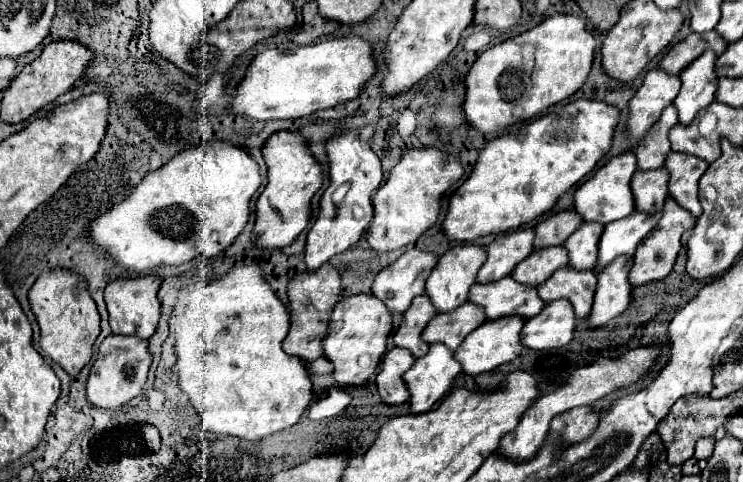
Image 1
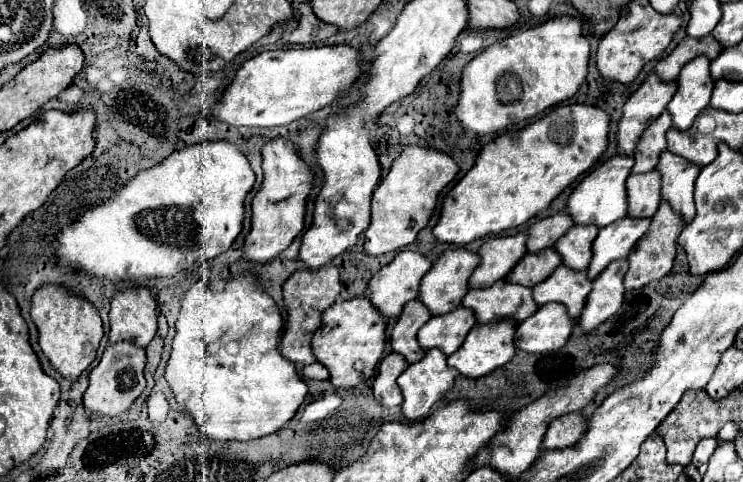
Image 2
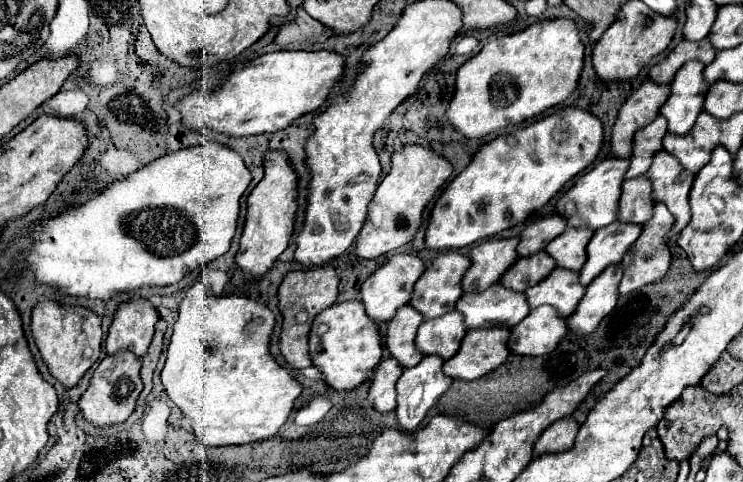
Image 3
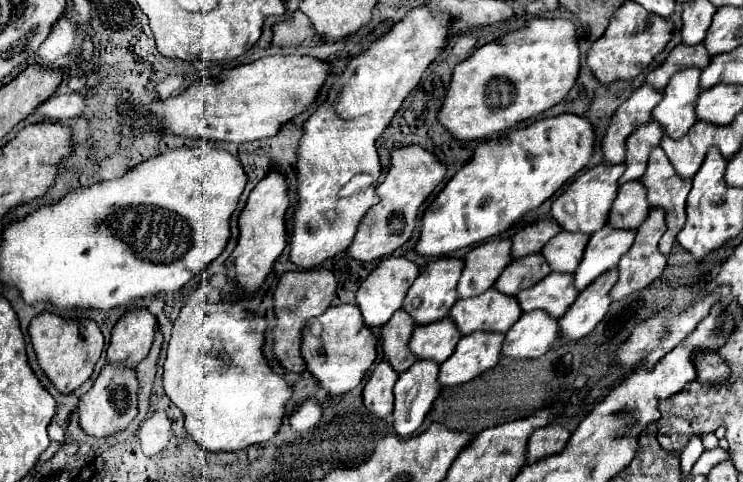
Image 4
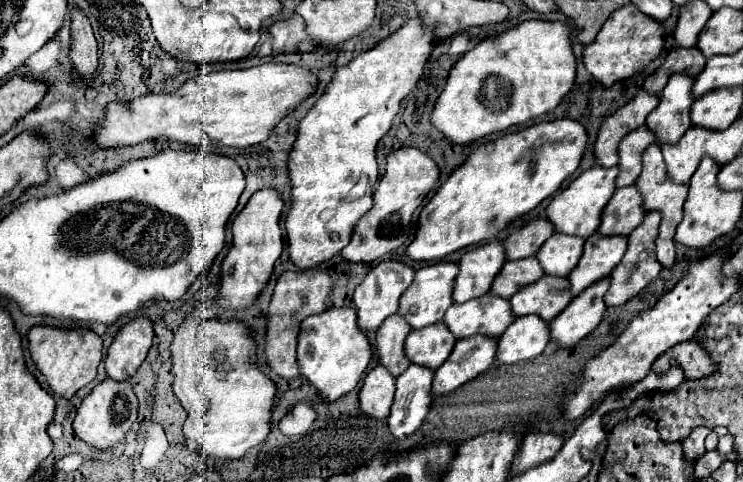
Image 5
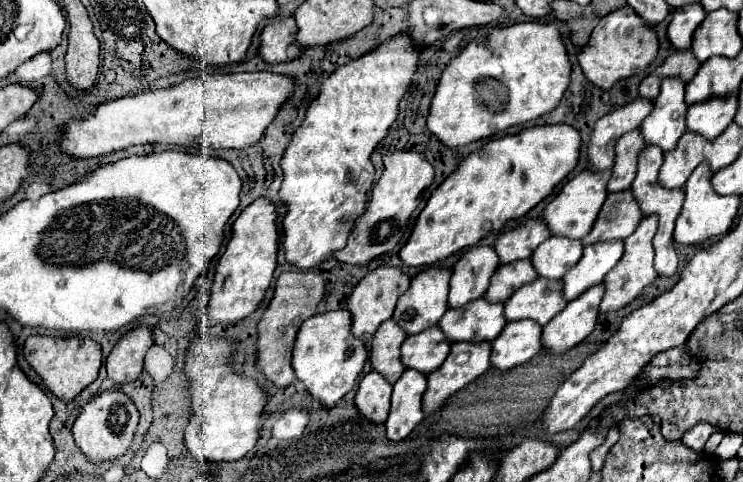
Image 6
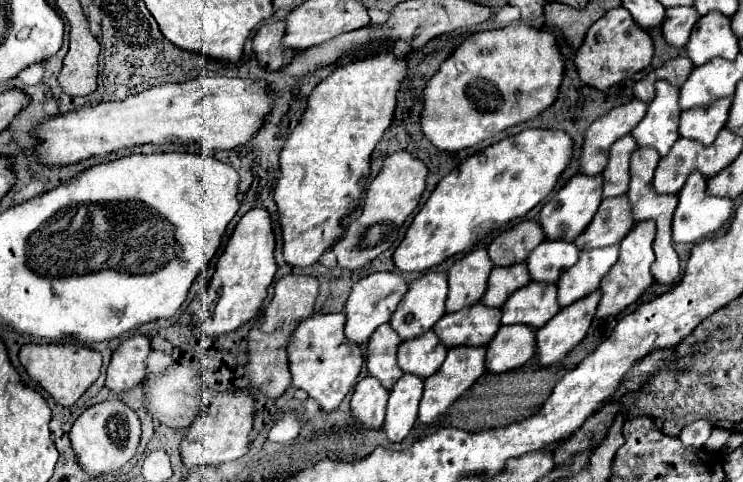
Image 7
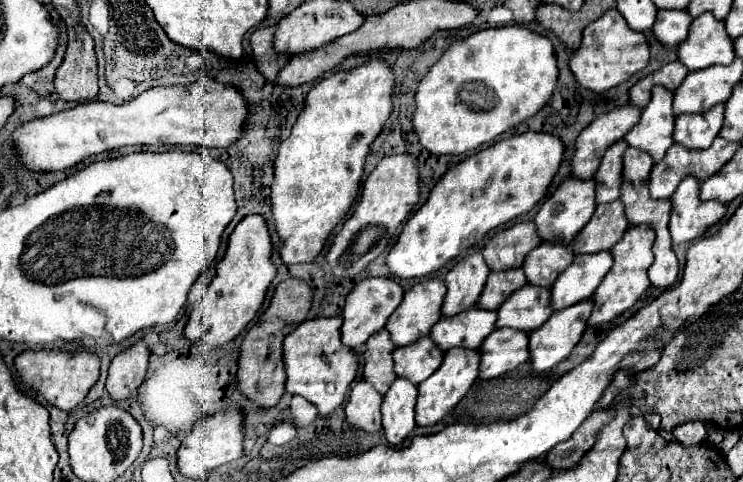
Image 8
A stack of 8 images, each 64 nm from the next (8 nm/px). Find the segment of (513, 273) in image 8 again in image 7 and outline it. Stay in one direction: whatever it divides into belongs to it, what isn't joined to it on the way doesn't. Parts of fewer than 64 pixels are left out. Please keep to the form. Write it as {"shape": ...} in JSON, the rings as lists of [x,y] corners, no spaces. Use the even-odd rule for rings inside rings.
{"shape":[[[514,264],[508,268],[494,268],[488,278],[488,288],[482,296],[482,304],[488,308],[500,308],[512,292],[530,282],[526,264]]]}

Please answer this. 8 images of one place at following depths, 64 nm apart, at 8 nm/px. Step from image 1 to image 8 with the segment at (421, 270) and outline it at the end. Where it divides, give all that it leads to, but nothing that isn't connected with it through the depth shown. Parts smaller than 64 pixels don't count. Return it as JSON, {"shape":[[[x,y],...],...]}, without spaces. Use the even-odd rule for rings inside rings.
{"shape":[[[366,278],[362,282],[358,282],[354,286],[354,290],[346,296],[346,304],[344,304],[344,310],[342,310],[342,344],[346,348],[360,348],[362,344],[366,344],[366,340],[384,328],[388,316],[398,308],[398,304],[402,302],[402,296],[404,296],[404,290],[394,282],[394,280],[388,280],[388,278]]]}

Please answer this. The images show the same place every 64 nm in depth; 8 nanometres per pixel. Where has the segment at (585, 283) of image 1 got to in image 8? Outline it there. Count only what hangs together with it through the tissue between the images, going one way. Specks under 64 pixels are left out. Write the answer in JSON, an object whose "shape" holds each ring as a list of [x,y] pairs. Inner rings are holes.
{"shape":[[[526,284],[516,290],[498,310],[496,328],[514,328],[522,332],[532,332],[540,328],[552,314],[550,310],[550,290]]]}

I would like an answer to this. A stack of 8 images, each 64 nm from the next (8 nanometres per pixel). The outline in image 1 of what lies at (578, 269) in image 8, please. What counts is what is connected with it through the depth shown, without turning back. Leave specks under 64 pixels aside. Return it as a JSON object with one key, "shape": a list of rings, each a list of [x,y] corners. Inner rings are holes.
{"shape":[[[632,212],[632,216],[604,226],[604,232],[598,242],[598,264],[594,272],[598,274],[618,256],[632,256],[636,246],[652,232],[658,218],[660,214]]]}

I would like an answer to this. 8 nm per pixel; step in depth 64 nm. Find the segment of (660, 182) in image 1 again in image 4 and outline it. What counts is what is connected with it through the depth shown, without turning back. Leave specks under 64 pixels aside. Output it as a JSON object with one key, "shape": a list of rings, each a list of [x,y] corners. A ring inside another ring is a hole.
{"shape":[[[638,180],[628,182],[620,186],[606,226],[618,230],[636,230],[644,222],[648,212],[650,204],[646,200],[644,186]]]}

